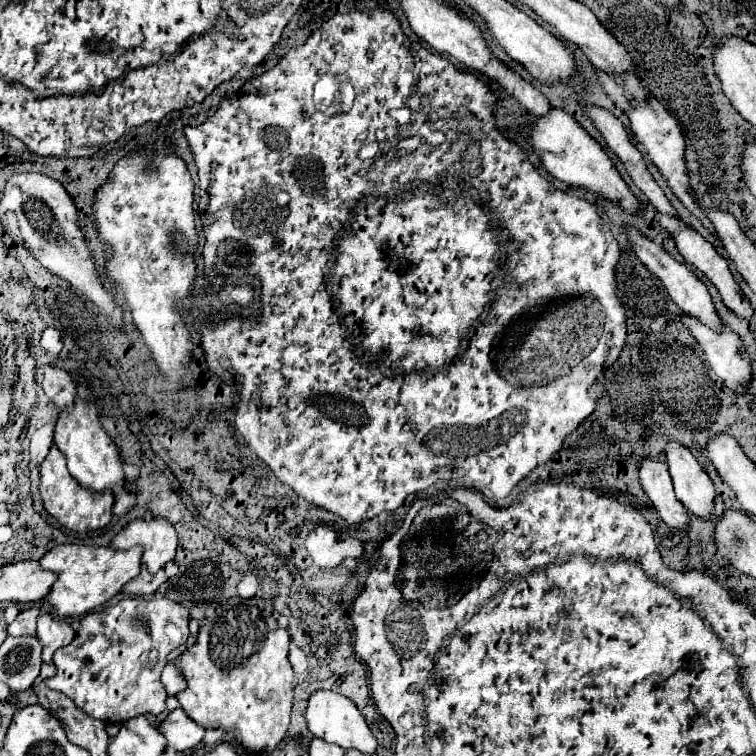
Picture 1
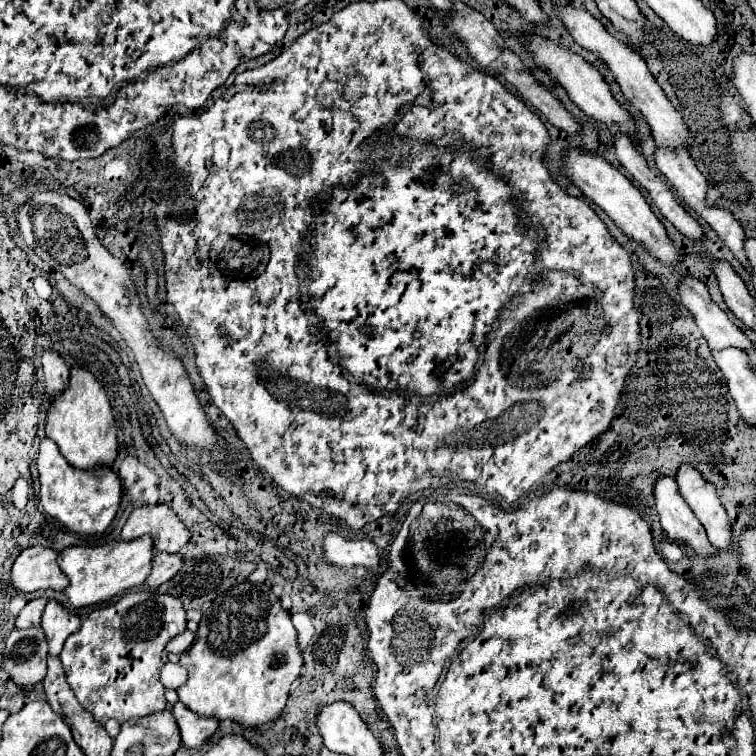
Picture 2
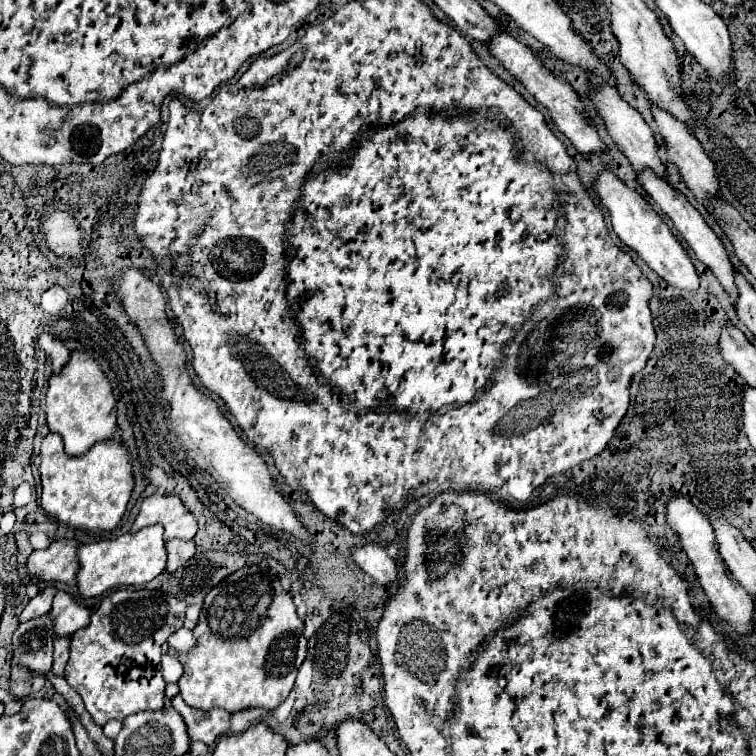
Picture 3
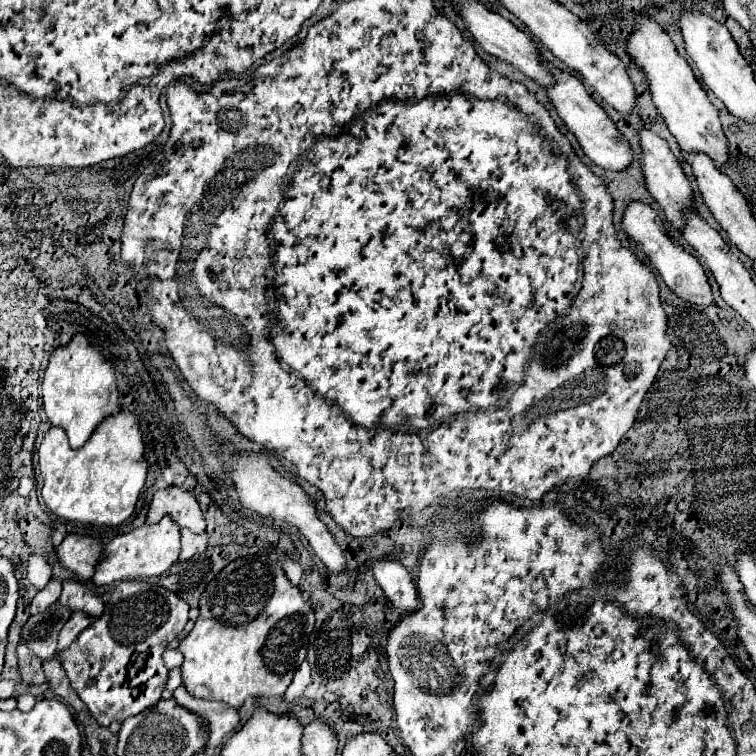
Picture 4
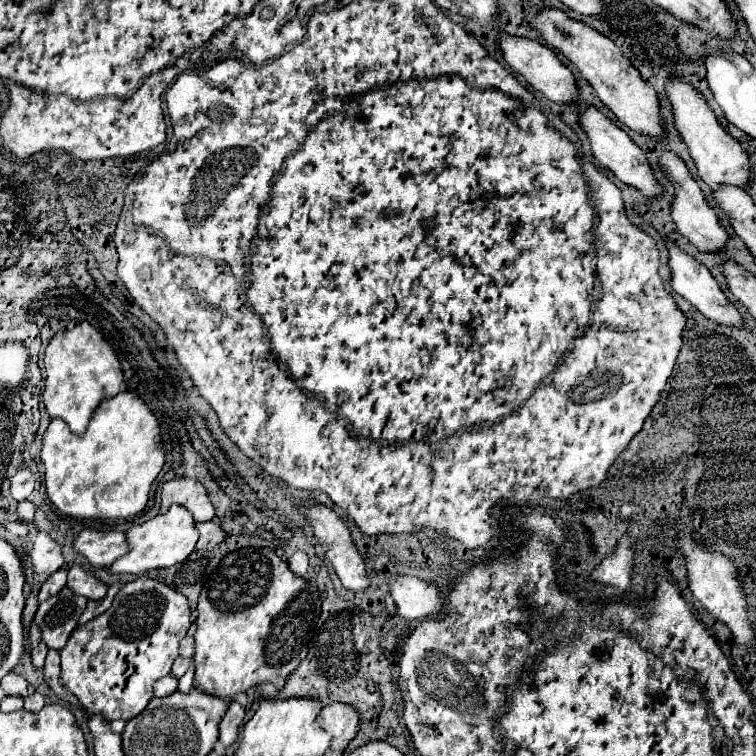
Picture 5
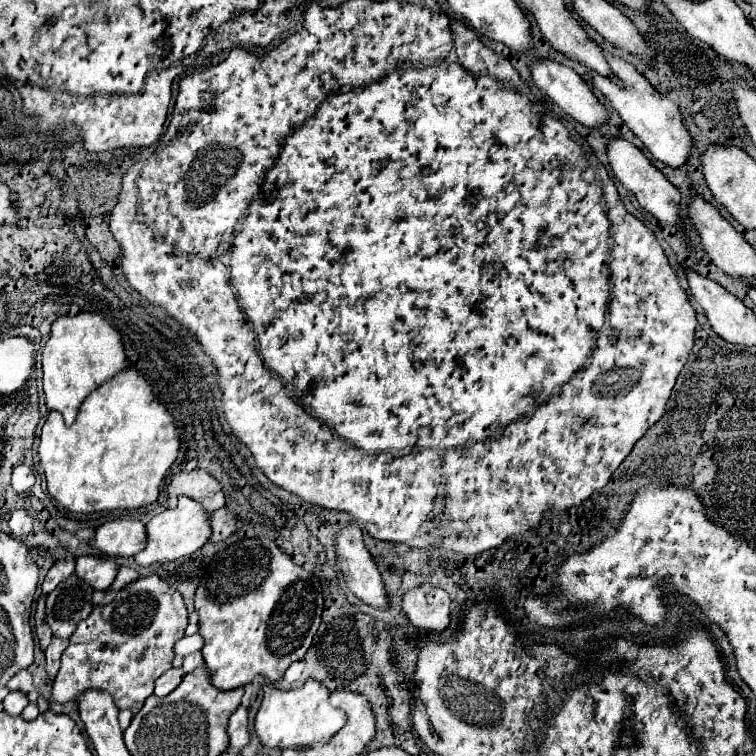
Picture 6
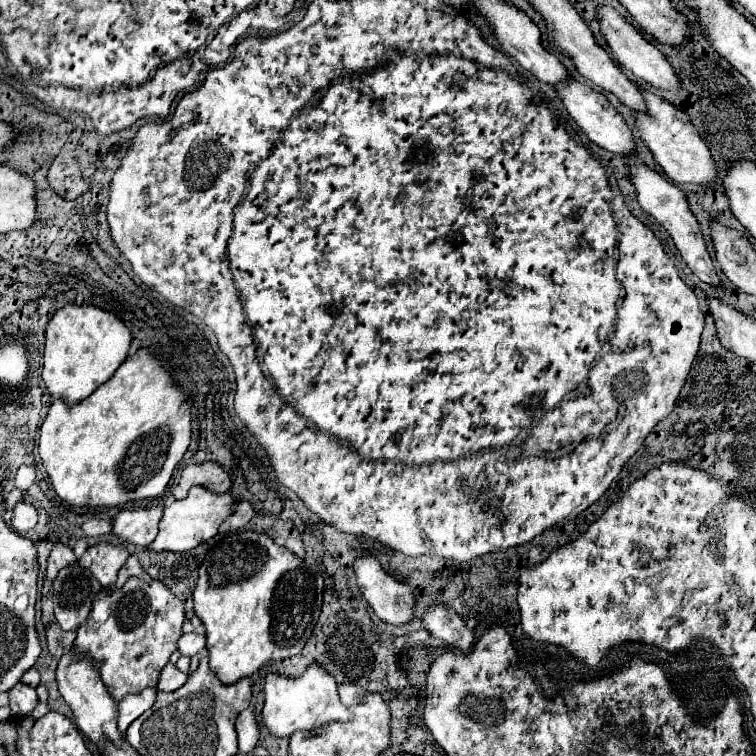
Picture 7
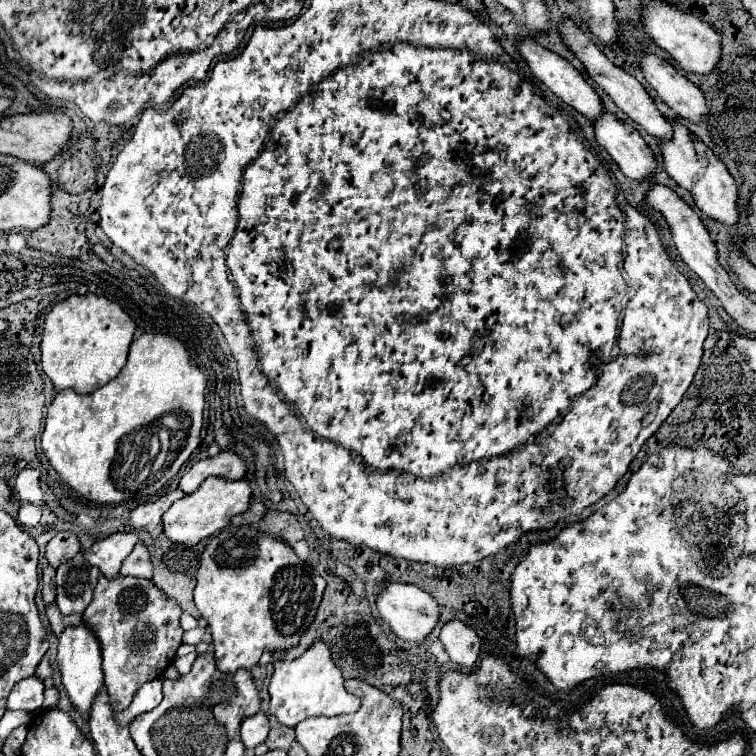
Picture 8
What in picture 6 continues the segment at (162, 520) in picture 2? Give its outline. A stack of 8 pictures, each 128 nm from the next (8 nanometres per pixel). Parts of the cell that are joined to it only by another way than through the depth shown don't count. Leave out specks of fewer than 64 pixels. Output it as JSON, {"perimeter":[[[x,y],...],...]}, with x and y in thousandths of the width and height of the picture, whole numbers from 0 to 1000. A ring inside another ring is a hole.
{"perimeter":[[[272,622],[235,624],[228,630],[222,646],[222,667],[230,669],[235,656],[249,656],[259,661],[272,677],[283,677],[296,669],[296,651],[286,632],[280,632]]]}

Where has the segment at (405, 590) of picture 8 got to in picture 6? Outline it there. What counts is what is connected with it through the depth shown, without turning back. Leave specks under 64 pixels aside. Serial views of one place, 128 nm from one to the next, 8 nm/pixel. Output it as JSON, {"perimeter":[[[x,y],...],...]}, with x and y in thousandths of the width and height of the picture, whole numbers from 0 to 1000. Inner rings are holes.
{"perimeter":[[[458,690],[444,706],[444,746],[452,757],[455,772],[479,796],[508,804],[513,799],[503,757],[481,725],[479,701],[471,690]]]}

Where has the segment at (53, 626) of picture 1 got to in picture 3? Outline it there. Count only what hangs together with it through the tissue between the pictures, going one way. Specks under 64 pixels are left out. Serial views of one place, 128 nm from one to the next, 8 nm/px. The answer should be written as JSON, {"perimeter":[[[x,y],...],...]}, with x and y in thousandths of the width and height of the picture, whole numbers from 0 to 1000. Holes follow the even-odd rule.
{"perimeter":[[[77,783],[71,788],[66,815],[71,825],[71,841],[85,844],[85,841],[95,841],[101,833],[116,825],[119,804],[108,802],[108,796],[101,796],[93,786]]]}

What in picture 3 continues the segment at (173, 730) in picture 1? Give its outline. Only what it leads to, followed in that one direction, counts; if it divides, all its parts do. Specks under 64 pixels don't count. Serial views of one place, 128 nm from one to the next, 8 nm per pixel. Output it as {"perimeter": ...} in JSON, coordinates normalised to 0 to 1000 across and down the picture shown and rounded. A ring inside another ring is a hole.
{"perimeter":[[[230,921],[228,923],[228,937],[243,950],[246,963],[249,963],[249,974],[254,981],[270,981],[270,984],[283,984],[283,979],[294,971],[302,968],[304,963],[304,950],[302,942],[291,939],[291,937],[280,937],[275,942],[270,939],[259,939],[251,937],[241,921]]]}

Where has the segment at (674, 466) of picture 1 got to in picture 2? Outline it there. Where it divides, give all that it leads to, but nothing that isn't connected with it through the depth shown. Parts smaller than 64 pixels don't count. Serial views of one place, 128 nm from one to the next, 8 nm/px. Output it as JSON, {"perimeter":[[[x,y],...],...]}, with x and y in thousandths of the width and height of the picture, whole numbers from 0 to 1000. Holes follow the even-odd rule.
{"perimeter":[[[902,614],[892,630],[897,651],[905,664],[915,672],[926,693],[937,704],[937,714],[944,725],[958,728],[966,722],[966,688],[955,672],[944,640],[934,638],[931,630],[913,614]]]}

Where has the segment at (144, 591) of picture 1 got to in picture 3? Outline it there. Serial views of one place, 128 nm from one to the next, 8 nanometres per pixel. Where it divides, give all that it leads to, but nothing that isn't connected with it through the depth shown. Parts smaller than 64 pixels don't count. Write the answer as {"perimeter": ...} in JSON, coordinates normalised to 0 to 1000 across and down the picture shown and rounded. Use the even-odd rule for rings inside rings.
{"perimeter":[[[225,714],[225,717],[220,717],[220,730],[222,730],[222,741],[220,741],[217,757],[230,757],[249,738],[254,738],[259,733],[259,725],[257,725],[254,714],[249,714],[249,717],[243,717],[243,714]]]}

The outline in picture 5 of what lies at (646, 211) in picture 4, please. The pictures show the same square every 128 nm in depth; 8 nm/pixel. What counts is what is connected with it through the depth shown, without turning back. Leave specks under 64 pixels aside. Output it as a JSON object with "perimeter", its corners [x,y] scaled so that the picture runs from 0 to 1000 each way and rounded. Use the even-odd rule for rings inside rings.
{"perimeter":[[[878,317],[878,323],[884,331],[884,354],[886,354],[886,373],[889,373],[892,386],[897,386],[905,397],[910,397],[915,405],[921,405],[939,423],[960,429],[960,431],[981,431],[981,421],[979,421],[976,410],[960,397],[960,392],[955,389],[950,373],[942,368],[937,354],[931,349],[926,349],[923,344],[918,344],[913,336],[902,333],[889,317]]]}

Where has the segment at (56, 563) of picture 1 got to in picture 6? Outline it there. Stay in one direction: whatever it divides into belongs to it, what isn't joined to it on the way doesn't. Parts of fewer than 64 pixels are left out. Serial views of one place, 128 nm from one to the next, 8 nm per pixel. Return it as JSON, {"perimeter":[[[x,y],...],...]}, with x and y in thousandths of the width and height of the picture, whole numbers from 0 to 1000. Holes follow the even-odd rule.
{"perimeter":[[[238,656],[235,669],[230,675],[222,672],[193,693],[193,706],[196,706],[193,725],[177,735],[183,749],[198,749],[204,743],[225,743],[241,735],[251,735],[275,717],[275,709],[278,709],[275,680],[265,675],[265,669],[257,661]]]}

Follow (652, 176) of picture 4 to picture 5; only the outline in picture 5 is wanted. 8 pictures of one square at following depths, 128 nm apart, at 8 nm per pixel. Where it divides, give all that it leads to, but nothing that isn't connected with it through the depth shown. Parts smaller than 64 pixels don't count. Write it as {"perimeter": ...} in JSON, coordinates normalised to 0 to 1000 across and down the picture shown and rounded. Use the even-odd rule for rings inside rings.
{"perimeter":[[[878,198],[873,204],[873,222],[876,228],[881,230],[884,241],[892,246],[894,257],[889,262],[889,291],[897,302],[897,307],[902,312],[907,312],[926,333],[955,333],[958,325],[960,325],[960,317],[963,317],[963,310],[960,304],[952,299],[950,294],[950,286],[944,283],[944,278],[937,272],[937,267],[931,265],[931,257],[929,251],[923,249],[923,243],[918,241],[918,235],[913,233],[907,217],[886,198]]]}

